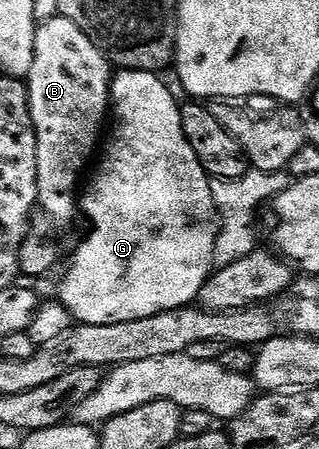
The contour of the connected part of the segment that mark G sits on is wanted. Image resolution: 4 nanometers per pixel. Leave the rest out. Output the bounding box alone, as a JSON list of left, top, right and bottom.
[59,70,218,325]

